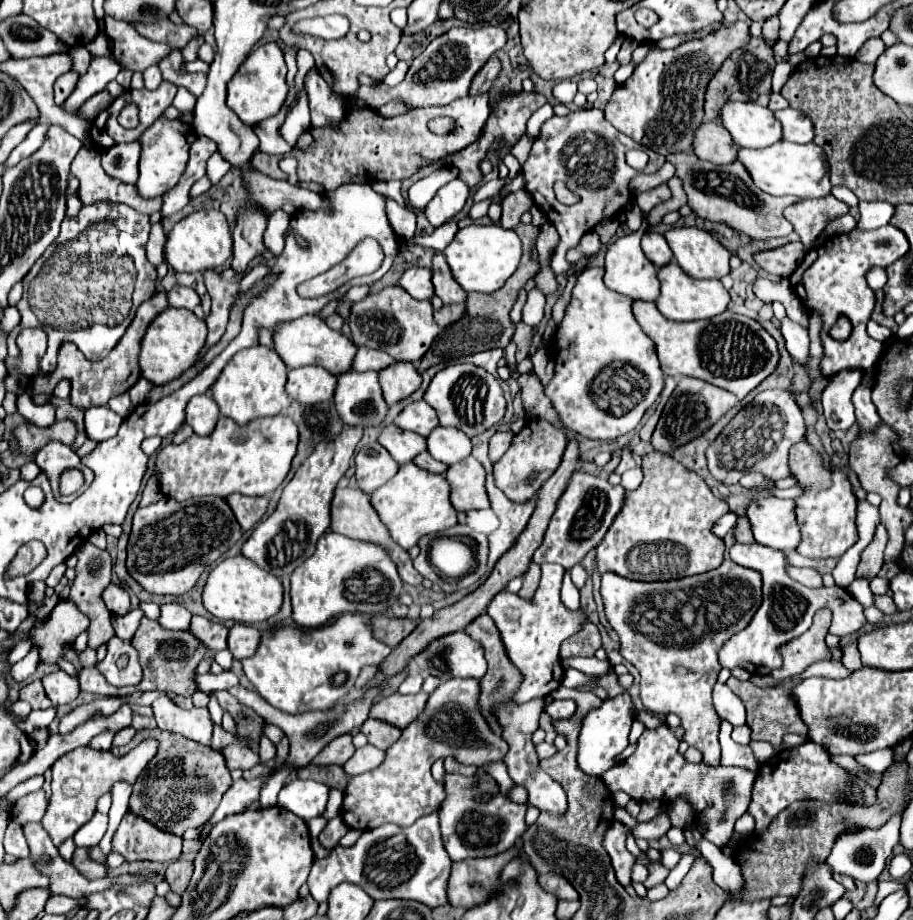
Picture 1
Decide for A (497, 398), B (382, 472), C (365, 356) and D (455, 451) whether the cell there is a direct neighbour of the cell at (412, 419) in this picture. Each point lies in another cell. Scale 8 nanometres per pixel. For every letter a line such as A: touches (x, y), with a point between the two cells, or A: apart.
A: touches (434, 410)
B: apart
C: apart
D: touches (432, 431)

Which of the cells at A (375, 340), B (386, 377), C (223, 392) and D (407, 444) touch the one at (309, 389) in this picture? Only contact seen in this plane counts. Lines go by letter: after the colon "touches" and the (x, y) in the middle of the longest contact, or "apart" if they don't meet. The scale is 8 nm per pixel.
A: apart
B: apart
C: touches (285, 386)
D: apart

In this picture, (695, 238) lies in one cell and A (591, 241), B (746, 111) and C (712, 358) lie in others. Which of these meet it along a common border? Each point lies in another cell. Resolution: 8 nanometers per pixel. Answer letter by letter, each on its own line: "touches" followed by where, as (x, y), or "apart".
A: apart
B: apart
C: apart

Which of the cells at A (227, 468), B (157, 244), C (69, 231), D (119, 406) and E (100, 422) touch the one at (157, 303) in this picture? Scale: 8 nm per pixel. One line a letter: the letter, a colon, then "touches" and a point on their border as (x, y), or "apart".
A: apart
B: apart
C: touches (120, 338)
D: touches (116, 395)
E: touches (96, 405)

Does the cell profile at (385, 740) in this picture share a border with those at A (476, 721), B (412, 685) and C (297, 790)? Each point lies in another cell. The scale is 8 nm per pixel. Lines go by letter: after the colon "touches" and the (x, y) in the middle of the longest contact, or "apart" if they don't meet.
A: touches (395, 741)
B: apart
C: apart

